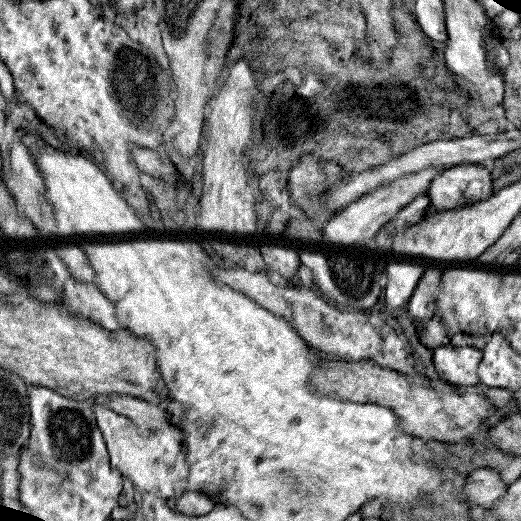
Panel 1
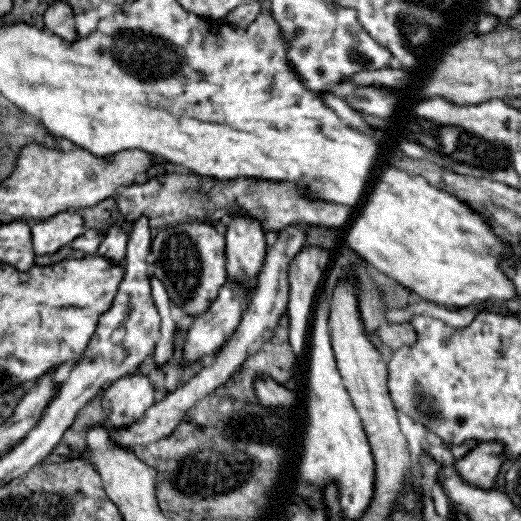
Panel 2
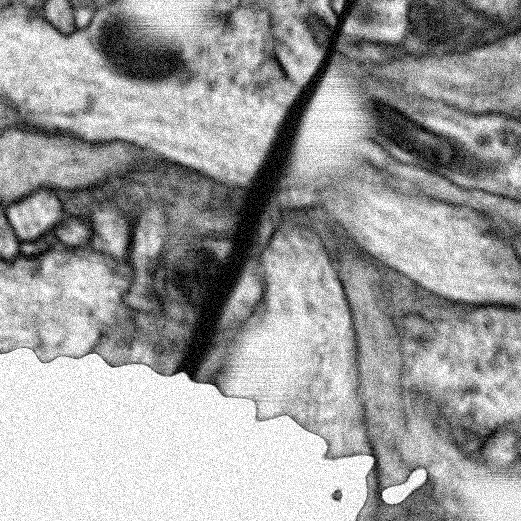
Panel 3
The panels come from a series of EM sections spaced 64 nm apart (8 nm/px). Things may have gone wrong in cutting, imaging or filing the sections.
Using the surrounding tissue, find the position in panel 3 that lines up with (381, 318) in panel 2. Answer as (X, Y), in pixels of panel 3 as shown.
(395, 308)

